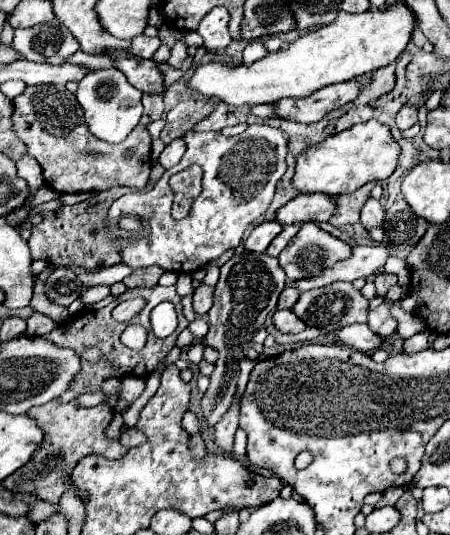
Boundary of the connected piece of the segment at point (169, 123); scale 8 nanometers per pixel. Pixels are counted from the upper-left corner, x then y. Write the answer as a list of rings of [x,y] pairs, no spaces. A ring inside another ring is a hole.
[[[214,98],[212,100],[186,100],[174,106],[166,114],[166,126],[160,134],[160,140],[164,144],[170,144],[176,138],[182,138],[188,130],[192,130],[204,116],[208,116],[214,110]]]

